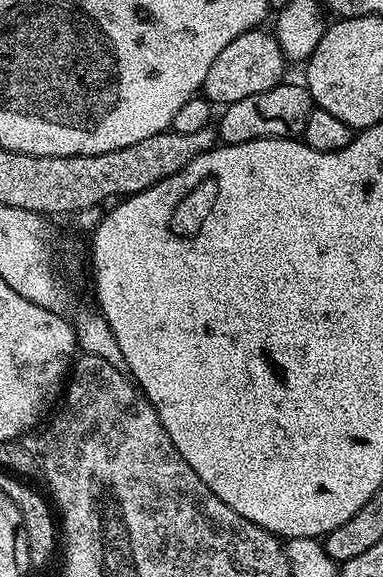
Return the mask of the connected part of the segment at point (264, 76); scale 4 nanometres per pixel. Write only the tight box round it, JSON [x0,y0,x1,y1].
[201,30,287,106]

